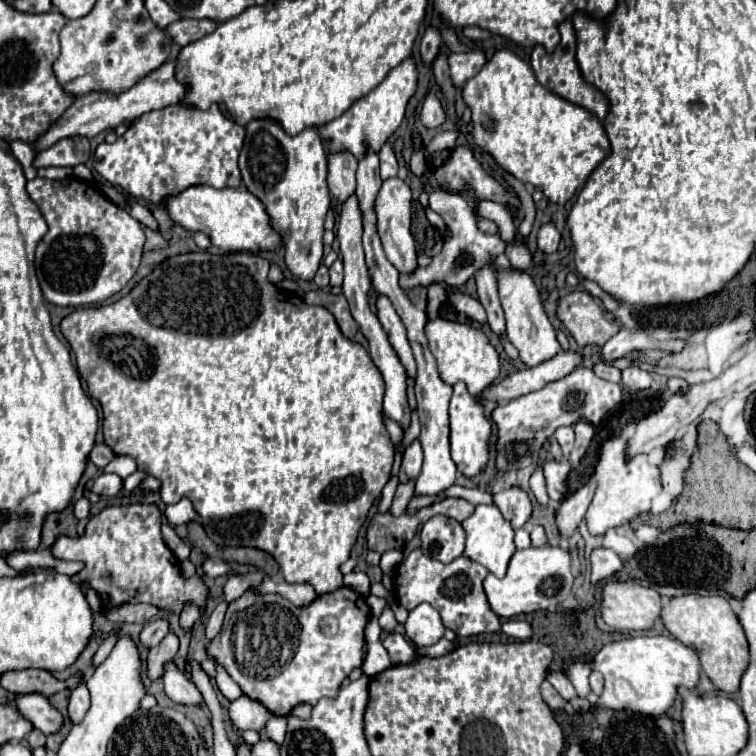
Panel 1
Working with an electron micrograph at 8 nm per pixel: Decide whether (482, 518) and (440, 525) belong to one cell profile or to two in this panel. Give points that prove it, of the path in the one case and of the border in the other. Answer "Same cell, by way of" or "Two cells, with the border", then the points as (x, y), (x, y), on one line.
Two cells, with the border (462, 523), (462, 526), (464, 527), (467, 536), (464, 555)

